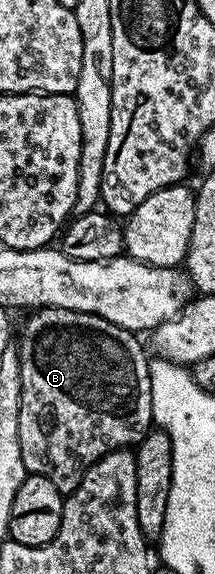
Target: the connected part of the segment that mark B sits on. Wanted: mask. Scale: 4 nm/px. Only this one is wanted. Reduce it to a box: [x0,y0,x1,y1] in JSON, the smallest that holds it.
[17,308,154,494]

